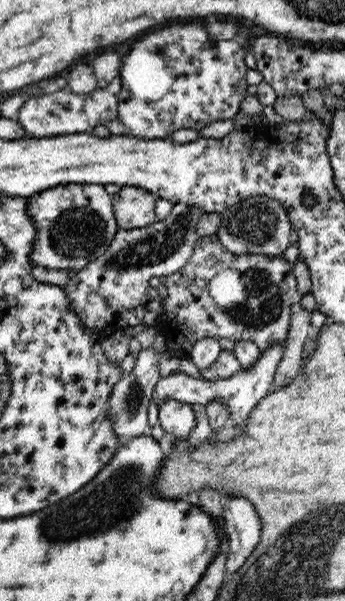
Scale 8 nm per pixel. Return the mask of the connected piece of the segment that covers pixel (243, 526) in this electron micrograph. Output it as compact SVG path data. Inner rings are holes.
M228 499L224 503L224 519L226 519L226 535L230 541L228 551L228 575L244 565L248 555L254 551L260 541L260 519L252 503L246 499Z

